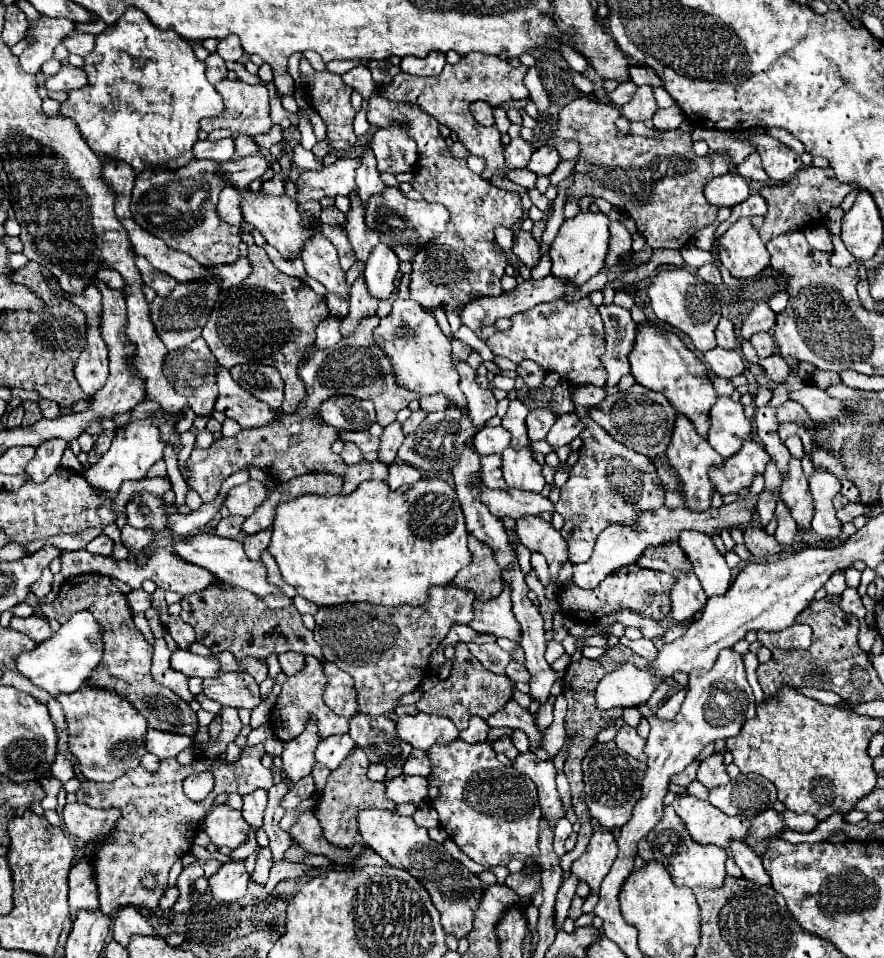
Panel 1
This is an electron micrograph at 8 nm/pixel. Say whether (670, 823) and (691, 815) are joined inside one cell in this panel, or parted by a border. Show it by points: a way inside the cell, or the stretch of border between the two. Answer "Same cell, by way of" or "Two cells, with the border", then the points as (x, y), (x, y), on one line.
Two cells, with the border (672, 805), (677, 816), (684, 822), (690, 837), (693, 837), (697, 844), (715, 845), (729, 849)

